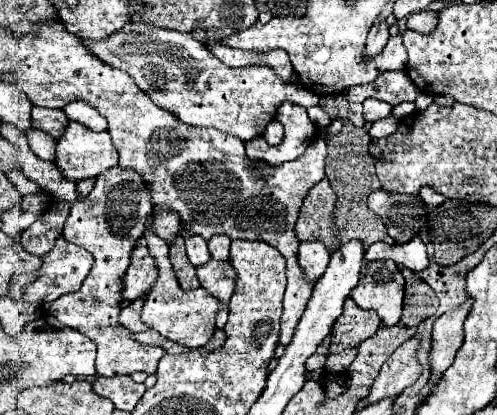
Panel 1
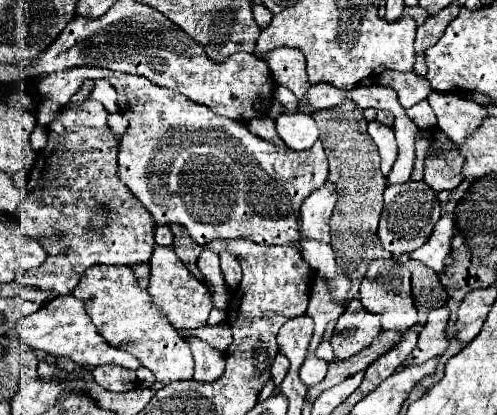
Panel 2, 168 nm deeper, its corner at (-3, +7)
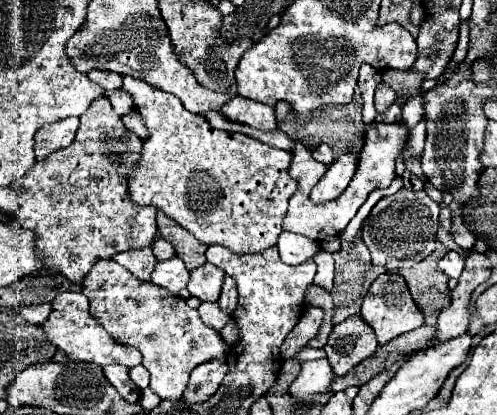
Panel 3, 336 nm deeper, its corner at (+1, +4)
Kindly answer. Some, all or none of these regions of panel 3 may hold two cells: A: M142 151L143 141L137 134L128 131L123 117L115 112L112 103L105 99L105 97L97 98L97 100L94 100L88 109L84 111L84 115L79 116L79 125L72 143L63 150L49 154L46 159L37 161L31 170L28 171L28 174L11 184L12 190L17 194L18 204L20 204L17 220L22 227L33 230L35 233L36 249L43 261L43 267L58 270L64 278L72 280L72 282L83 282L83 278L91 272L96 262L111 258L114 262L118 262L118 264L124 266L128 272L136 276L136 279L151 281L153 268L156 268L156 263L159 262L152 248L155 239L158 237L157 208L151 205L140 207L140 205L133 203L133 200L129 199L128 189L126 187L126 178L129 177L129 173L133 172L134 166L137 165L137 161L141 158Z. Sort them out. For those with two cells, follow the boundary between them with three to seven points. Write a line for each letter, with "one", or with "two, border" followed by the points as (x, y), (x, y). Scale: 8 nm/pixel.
A: two, border (151, 245), (134, 250), (120, 251), (111, 258)

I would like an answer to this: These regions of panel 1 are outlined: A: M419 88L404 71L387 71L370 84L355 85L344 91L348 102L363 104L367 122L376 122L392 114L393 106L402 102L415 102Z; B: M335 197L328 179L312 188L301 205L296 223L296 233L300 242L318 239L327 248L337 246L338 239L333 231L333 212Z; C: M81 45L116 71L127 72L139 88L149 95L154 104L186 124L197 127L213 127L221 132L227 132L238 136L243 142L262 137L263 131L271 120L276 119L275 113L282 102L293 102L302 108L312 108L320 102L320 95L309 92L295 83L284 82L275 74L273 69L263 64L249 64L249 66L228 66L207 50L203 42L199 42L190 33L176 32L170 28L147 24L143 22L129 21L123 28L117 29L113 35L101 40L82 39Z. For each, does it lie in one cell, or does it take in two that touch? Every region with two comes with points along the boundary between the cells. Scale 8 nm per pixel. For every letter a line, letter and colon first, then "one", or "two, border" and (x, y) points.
A: two, border (361, 102), (365, 98), (375, 98), (380, 99), (391, 107)
B: one
C: one

